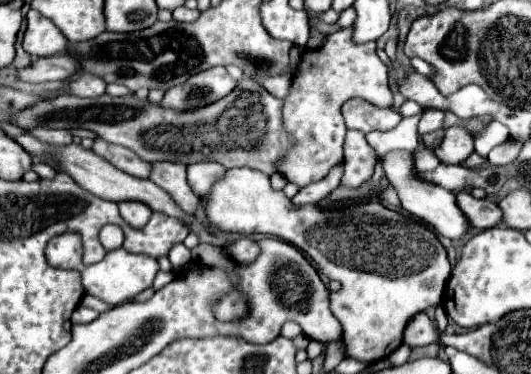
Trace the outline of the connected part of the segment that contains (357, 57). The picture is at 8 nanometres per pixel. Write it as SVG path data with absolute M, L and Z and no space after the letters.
M350 27L342 29L334 35L330 35L324 47L314 49L314 51L304 51L302 61L300 61L300 69L294 75L288 97L284 99L284 129L290 137L294 137L296 145L280 161L280 173L290 183L296 183L298 187L306 187L310 183L324 179L328 175L328 171L338 161L342 161L342 145L344 145L346 127L344 127L344 119L340 115L340 107L348 99L366 99L366 101L376 103L378 107L384 107L384 109L392 107L392 89L388 85L388 67L376 55L376 43L374 41L356 43L352 39L352 33L354 33L354 29L350 29Z

